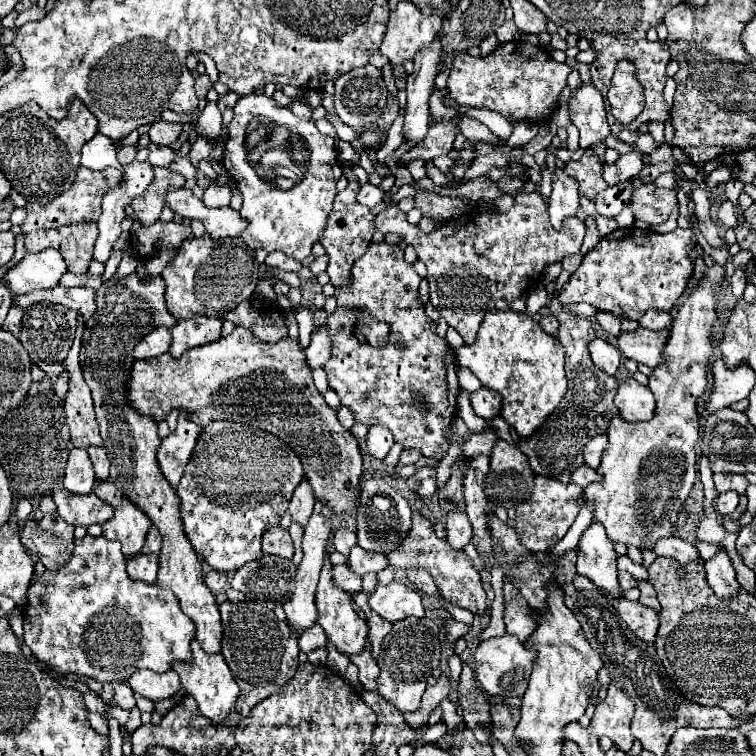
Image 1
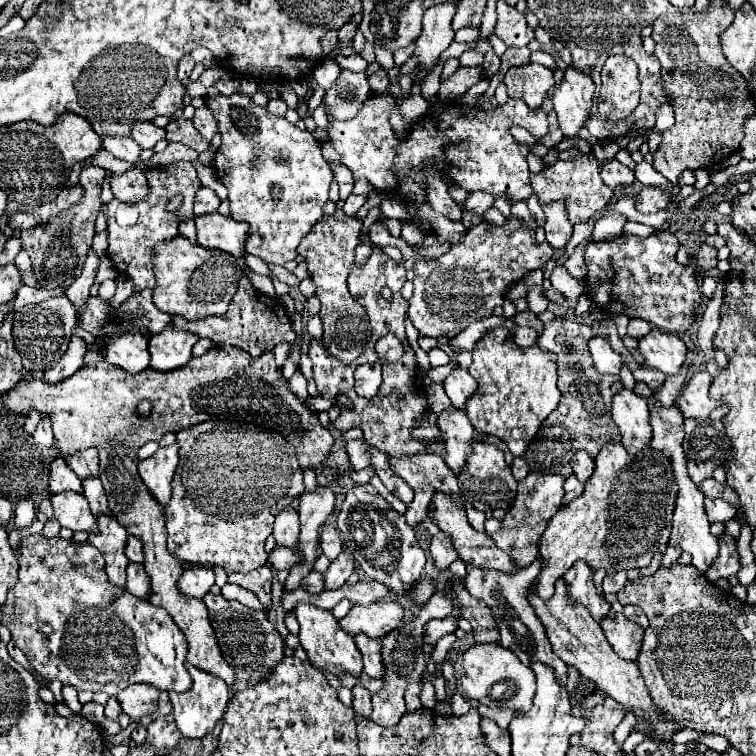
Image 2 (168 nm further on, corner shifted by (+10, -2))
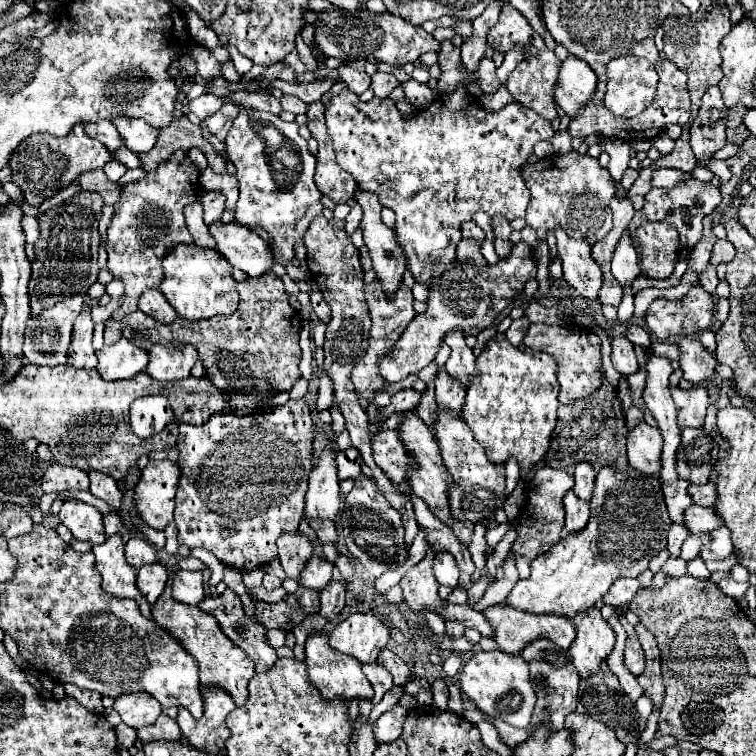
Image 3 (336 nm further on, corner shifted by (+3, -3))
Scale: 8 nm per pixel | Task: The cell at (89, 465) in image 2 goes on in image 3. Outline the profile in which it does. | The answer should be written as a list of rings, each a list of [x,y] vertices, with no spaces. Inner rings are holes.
[[[96,470],[88,472],[88,476],[90,476],[90,492],[92,492],[96,498],[104,500],[106,504],[110,504],[110,506],[114,506],[114,508],[120,508],[122,492],[120,492],[116,480],[114,480],[112,476],[106,476],[106,474],[96,472]]]

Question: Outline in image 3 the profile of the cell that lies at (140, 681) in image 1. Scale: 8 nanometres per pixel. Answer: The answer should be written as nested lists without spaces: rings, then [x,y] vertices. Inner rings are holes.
[[[134,692],[118,696],[114,710],[120,714],[124,724],[132,728],[142,728],[152,724],[160,716],[162,706],[154,696],[148,696],[146,692]]]

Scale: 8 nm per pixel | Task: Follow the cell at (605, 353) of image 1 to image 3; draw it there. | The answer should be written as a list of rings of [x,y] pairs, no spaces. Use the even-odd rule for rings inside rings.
[[[626,336],[612,338],[612,364],[622,376],[630,376],[638,370],[634,346],[626,340]]]

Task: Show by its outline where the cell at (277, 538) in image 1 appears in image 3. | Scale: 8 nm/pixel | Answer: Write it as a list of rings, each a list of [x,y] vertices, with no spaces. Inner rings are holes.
[[[312,556],[300,572],[300,584],[312,590],[324,590],[332,580],[332,564],[322,556]]]

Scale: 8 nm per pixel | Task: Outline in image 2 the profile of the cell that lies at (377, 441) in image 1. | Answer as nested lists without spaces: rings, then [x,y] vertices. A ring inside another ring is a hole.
[[[355,439],[355,441],[347,441],[345,443],[345,451],[349,457],[349,465],[359,471],[369,467],[369,445],[365,443],[365,439]]]

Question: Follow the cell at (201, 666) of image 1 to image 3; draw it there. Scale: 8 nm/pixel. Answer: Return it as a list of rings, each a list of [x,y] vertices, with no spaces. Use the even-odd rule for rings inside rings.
[[[202,686],[204,698],[204,716],[194,718],[186,708],[178,712],[178,724],[182,734],[188,738],[192,746],[204,750],[208,754],[220,754],[224,750],[224,742],[228,740],[230,732],[226,726],[226,716],[236,708],[232,696],[220,686],[206,688]]]

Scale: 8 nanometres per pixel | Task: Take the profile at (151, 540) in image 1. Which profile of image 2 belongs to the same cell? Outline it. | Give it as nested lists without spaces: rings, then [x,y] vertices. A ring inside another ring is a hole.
[[[127,537],[127,545],[125,545],[125,555],[129,561],[143,561],[143,543],[137,541],[135,537]]]

